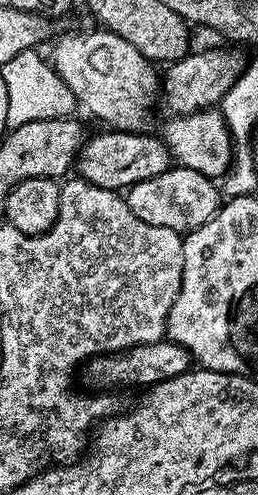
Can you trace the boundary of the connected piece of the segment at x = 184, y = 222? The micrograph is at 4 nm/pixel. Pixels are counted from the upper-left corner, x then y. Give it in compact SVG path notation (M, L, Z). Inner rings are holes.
M180 165L170 166L168 171L159 173L159 177L151 177L147 181L139 181L135 186L124 192L125 204L139 217L139 221L147 221L147 225L159 225L159 229L171 229L178 233L188 233L196 227L201 227L216 215L223 202L223 195L217 192L217 187L210 176L195 173L195 169L187 169Z

